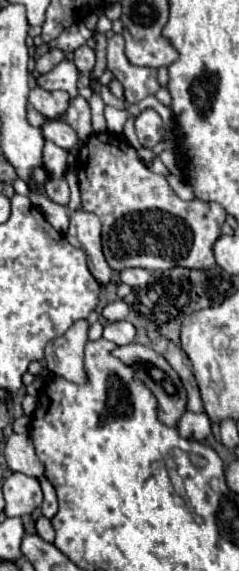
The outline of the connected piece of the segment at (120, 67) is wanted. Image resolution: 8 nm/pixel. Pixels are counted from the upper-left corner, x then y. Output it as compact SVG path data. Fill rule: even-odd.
M112 35L108 39L106 47L106 59L108 59L108 69L112 75L124 85L126 91L126 103L138 103L144 97L156 93L160 89L156 81L156 69L152 67L134 67L128 63L124 55L124 39L122 35Z

